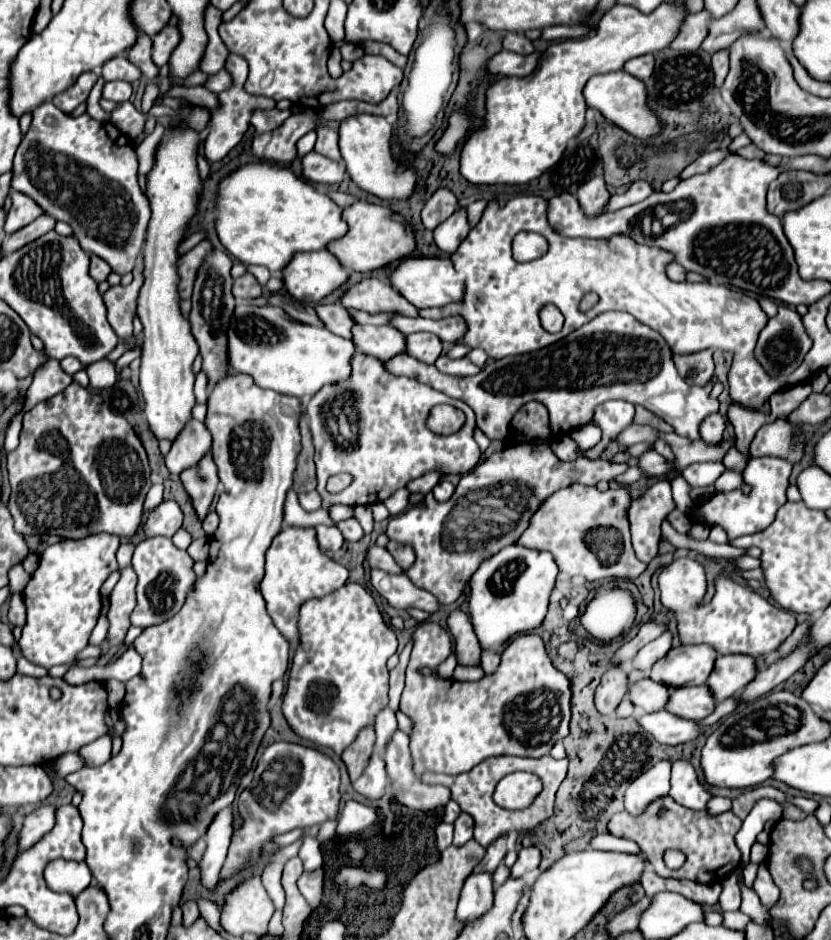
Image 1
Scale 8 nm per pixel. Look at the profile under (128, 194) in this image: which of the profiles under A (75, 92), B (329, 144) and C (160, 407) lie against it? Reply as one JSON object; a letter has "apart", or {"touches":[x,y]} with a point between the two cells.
{"A":{"touches":[58,109]},"B":"apart","C":{"touches":[147,224]}}

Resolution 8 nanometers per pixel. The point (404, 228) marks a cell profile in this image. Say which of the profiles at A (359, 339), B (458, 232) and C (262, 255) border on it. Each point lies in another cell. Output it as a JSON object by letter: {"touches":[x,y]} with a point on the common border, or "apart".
{"A":"apart","B":"apart","C":{"touches":[346,231]}}

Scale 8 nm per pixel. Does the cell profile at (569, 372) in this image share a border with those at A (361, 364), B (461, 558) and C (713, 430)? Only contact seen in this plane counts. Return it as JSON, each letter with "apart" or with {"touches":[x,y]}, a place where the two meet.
{"A":{"touches":[435,389]},"B":{"touches":[515,445]},"C":{"touches":[703,418]}}

